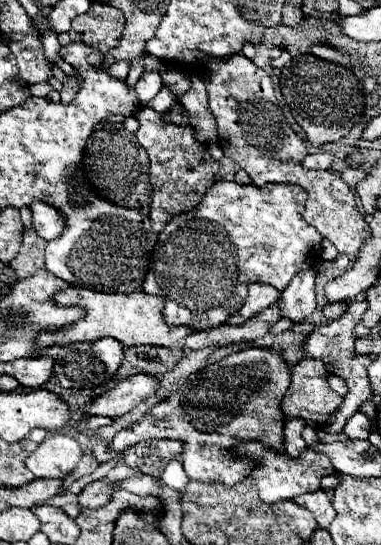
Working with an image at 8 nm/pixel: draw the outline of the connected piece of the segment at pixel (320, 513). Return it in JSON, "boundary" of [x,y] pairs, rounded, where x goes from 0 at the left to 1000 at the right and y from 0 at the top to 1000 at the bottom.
{"boundary":[[[835,897],[835,901],[824,901],[824,905],[782,908],[782,912],[772,916],[772,923],[787,927],[787,930],[798,930],[798,934],[808,934],[808,938],[829,949],[835,967],[845,967],[845,971],[861,971],[861,963],[866,963],[871,952],[882,949],[871,923],[866,923],[856,901],[845,901],[845,897]]]}

